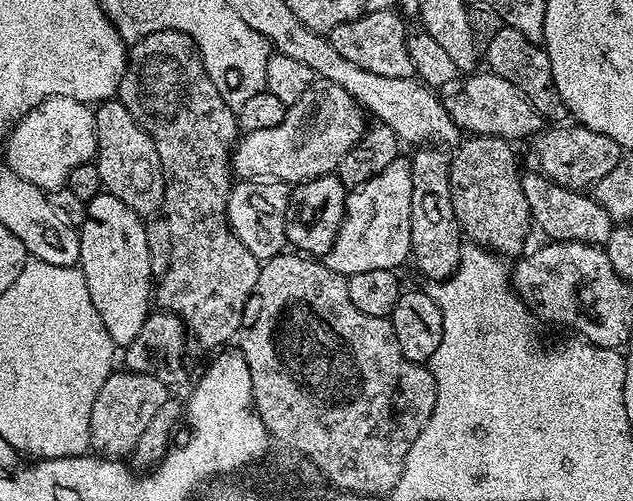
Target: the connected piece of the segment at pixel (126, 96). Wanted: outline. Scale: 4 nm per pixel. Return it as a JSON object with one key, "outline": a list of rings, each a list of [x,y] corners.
{"outline":[[[161,30],[155,34],[149,34],[147,38],[137,39],[129,47],[128,57],[126,59],[126,71],[118,84],[117,101],[124,104],[124,108],[128,108],[128,112],[132,112],[134,119],[142,125],[143,128],[152,136],[152,140],[156,144],[156,152],[160,156],[160,164],[162,165],[162,175],[166,181],[164,188],[164,200],[162,201],[162,210],[164,211],[164,221],[169,225],[171,233],[171,260],[168,268],[161,274],[156,282],[156,302],[158,302],[163,311],[175,314],[182,325],[185,326],[187,335],[198,346],[213,351],[215,348],[222,348],[227,345],[226,342],[235,337],[242,328],[242,317],[244,316],[244,308],[246,302],[252,296],[252,292],[256,288],[256,280],[258,279],[258,271],[260,269],[260,260],[256,256],[252,256],[252,252],[248,252],[248,248],[244,244],[240,244],[240,240],[230,231],[230,225],[226,223],[226,205],[228,204],[228,196],[232,185],[232,151],[240,137],[238,128],[238,119],[235,111],[230,109],[230,105],[223,100],[220,92],[216,92],[216,84],[212,84],[212,80],[206,74],[206,69],[202,63],[202,57],[198,54],[198,49],[194,46],[194,41],[172,30]]]}

